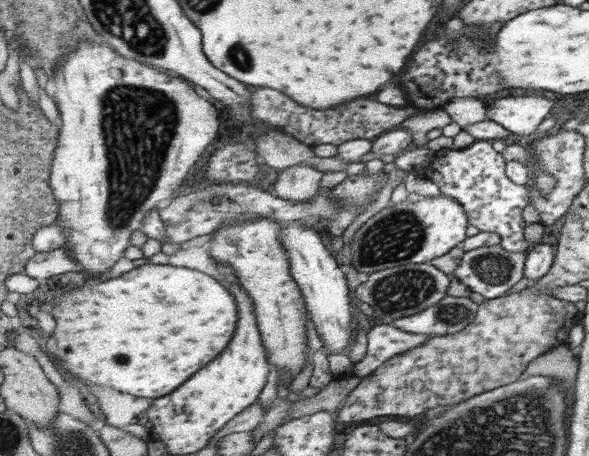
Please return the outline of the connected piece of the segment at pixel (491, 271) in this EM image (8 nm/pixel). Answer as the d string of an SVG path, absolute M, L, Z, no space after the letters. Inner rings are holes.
M502 245L482 247L465 253L460 267L456 270L455 278L471 291L468 298L481 304L484 299L502 297L508 289L522 281L526 275L526 266L527 252L510 252Z

